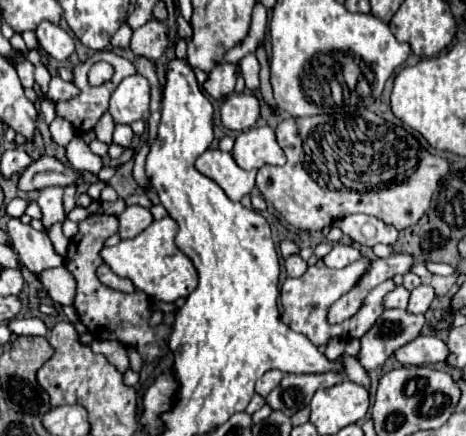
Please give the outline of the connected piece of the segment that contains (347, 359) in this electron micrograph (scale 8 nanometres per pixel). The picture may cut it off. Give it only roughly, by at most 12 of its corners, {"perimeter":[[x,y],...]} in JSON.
{"perimeter":[[342,355],[342,369],[350,381],[370,387],[370,377],[350,355]]}

